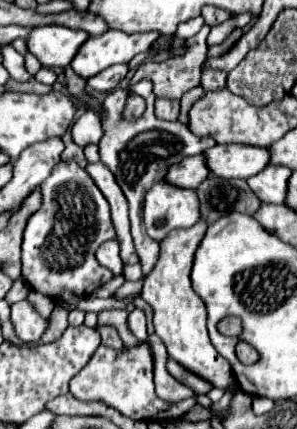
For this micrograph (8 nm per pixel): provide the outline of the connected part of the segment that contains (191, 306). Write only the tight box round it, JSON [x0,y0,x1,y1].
[142,222,234,390]

